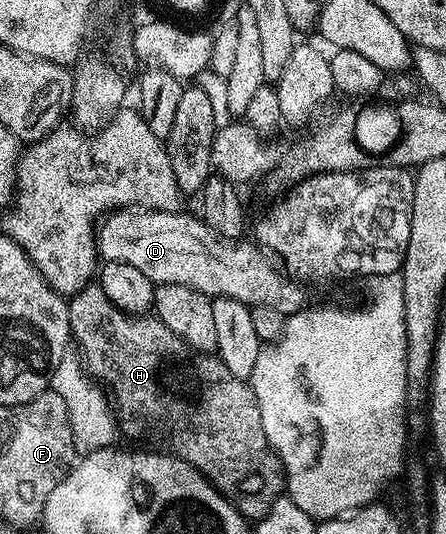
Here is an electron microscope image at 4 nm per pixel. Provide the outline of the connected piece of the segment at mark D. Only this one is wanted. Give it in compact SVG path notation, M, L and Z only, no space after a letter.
M114 210L96 229L97 255L102 261L127 262L127 266L136 266L151 278L154 286L191 286L191 290L199 290L199 294L210 298L233 298L258 309L274 308L284 314L300 312L306 307L305 292L301 289L304 287L282 274L278 265L256 243L220 239L205 225L204 219L188 216L187 212Z

